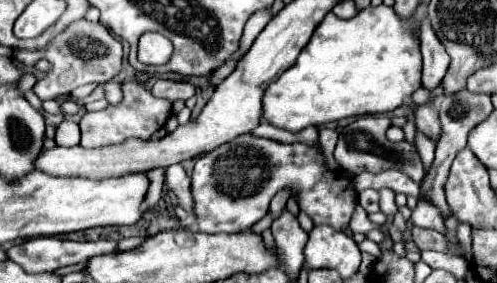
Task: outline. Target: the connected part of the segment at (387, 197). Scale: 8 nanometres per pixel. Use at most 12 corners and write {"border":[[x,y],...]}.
{"border":[[379,190],[381,212],[391,218],[397,212],[395,192]]}

